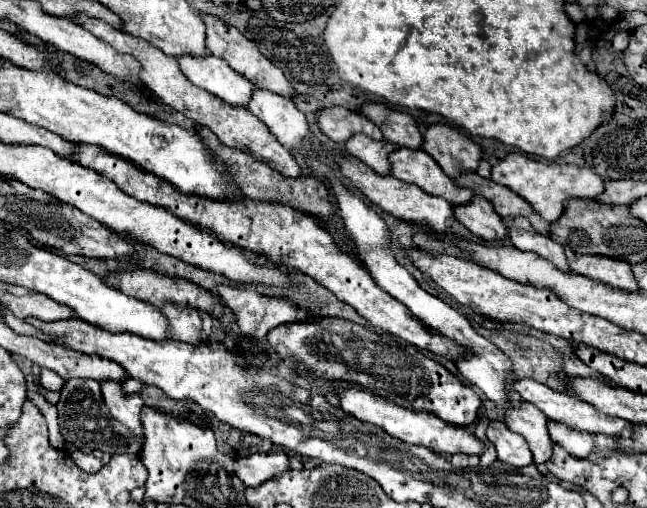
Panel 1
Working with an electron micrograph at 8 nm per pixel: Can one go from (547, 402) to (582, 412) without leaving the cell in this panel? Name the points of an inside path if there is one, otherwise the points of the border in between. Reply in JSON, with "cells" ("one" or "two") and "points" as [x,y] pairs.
{"cells":"one","points":[[564,409]]}

